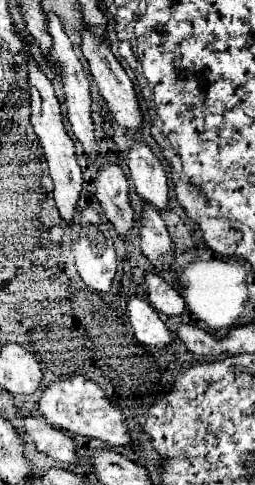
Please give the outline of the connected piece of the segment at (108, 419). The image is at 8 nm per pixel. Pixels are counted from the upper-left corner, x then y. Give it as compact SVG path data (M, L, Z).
M71 376L67 380L47 386L43 390L39 410L43 418L59 430L67 430L71 434L101 440L113 448L135 448L135 440L129 434L127 418L123 416L121 408L111 402L111 398L103 392L103 388L87 380L85 376Z

